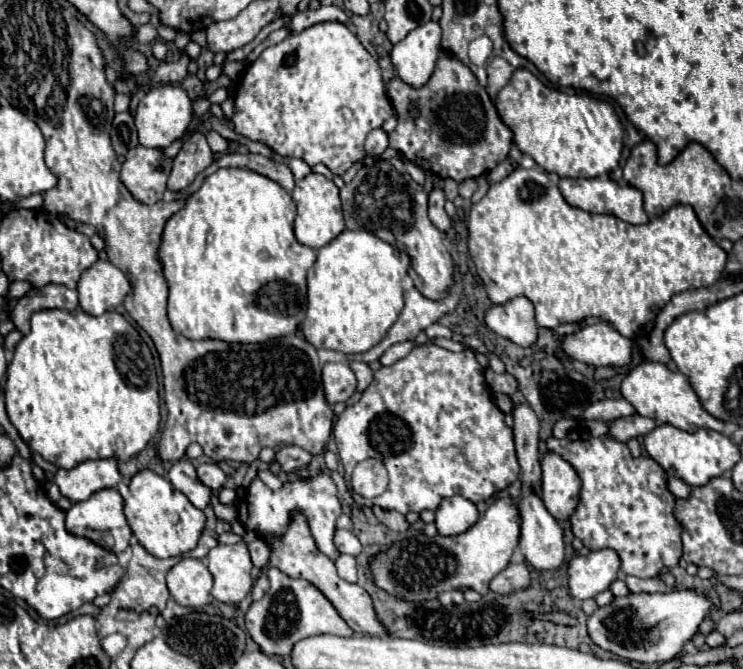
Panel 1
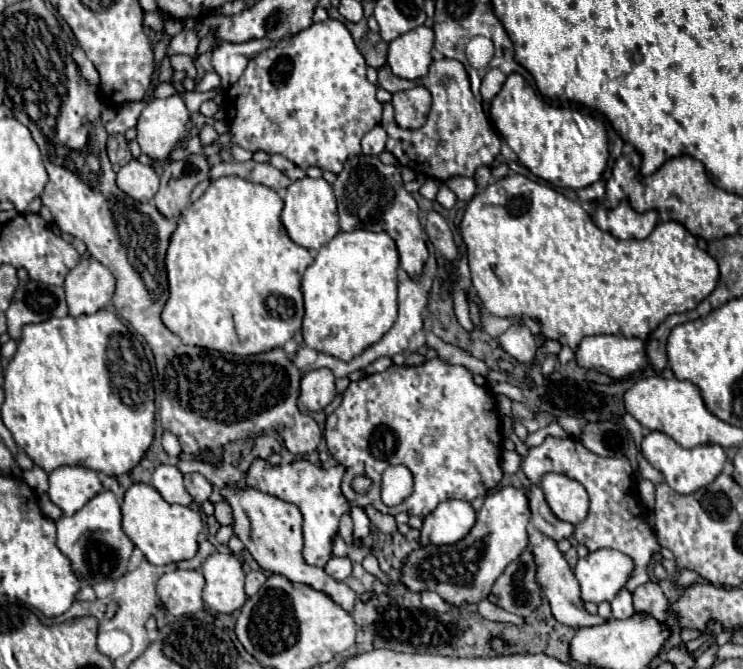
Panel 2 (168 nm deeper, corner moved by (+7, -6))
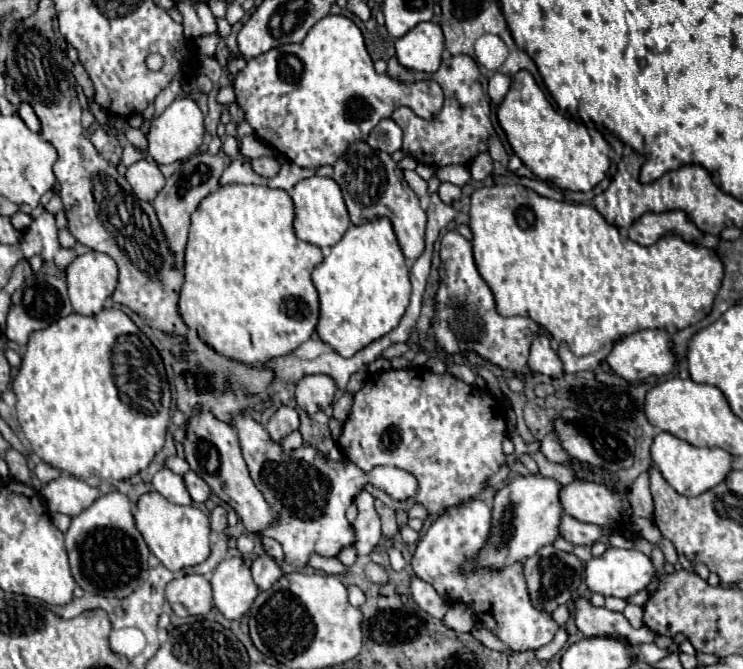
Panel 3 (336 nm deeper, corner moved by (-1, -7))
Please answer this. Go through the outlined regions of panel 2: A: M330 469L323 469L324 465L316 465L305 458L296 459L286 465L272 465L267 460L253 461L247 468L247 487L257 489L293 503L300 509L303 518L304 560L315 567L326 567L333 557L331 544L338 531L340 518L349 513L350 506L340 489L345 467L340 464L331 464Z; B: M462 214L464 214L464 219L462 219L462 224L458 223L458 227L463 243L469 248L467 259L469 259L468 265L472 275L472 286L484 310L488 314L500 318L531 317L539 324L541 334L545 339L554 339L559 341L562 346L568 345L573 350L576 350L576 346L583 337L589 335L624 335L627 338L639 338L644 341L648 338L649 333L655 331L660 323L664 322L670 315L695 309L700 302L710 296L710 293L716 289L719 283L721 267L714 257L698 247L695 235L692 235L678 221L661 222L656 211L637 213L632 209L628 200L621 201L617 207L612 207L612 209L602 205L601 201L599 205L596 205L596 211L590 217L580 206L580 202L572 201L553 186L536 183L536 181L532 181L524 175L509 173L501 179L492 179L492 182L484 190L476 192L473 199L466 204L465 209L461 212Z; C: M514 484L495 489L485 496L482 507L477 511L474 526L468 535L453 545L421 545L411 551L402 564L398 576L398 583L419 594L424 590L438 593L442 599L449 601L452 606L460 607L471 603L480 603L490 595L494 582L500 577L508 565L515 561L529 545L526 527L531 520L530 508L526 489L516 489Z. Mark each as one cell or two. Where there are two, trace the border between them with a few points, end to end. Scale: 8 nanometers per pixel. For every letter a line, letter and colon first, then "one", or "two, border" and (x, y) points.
A: one
B: two, border (591, 217), (591, 220), (600, 228), (623, 239), (644, 238), (659, 220)
C: one

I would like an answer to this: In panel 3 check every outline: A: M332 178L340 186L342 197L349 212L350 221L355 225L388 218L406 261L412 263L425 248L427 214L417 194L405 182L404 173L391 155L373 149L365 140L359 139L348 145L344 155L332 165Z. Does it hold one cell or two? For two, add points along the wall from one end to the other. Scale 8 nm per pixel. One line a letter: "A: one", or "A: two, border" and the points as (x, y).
A: one

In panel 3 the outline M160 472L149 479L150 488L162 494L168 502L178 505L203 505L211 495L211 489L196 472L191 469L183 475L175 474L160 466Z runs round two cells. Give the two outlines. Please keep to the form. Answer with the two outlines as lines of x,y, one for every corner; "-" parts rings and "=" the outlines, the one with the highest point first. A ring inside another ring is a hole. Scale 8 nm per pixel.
163,466
159,469
160,472
156,472
152,480
149,479
151,490
162,494
168,502
173,504
193,505
193,500
186,490
183,475
175,474
=
191,469
183,474
184,484
194,504
203,505
211,495
211,489
196,472

